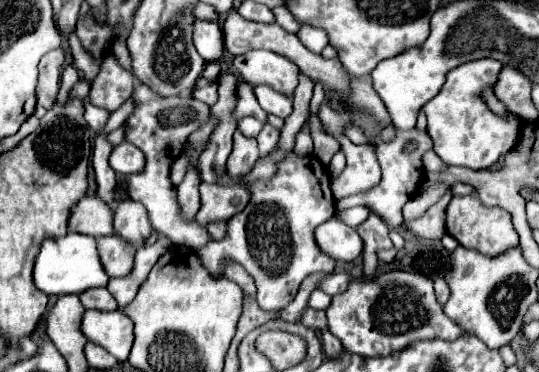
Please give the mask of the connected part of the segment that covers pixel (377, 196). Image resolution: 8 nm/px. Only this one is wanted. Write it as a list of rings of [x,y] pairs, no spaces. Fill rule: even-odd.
[[[412,128],[412,132],[398,132],[396,130],[396,136],[390,140],[390,144],[384,144],[384,140],[376,142],[376,140],[370,140],[368,144],[374,148],[376,152],[376,158],[378,158],[378,164],[380,164],[380,170],[382,170],[382,178],[380,182],[370,188],[368,192],[358,192],[358,194],[352,194],[347,198],[343,198],[336,202],[336,210],[342,212],[346,208],[352,208],[352,206],[366,206],[370,208],[374,214],[378,214],[388,226],[392,228],[400,228],[404,226],[404,220],[402,220],[402,206],[414,198],[420,190],[422,190],[422,182],[424,182],[424,166],[422,166],[422,156],[430,150],[432,146],[432,138],[424,132],[424,130],[418,130],[418,128]],[[408,140],[416,140],[418,142],[418,148],[412,152],[412,154],[404,154],[404,144]]]

